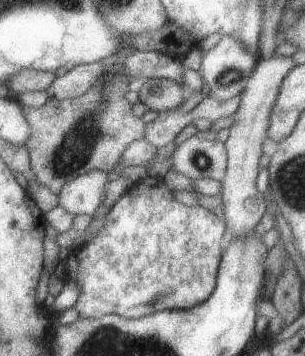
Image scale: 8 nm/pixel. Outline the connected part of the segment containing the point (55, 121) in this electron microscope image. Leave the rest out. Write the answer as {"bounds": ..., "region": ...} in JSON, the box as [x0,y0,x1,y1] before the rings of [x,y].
{"bounds":[23,73,145,195],"region":[[[104,73],[96,85],[80,97],[57,100],[49,97],[40,107],[23,106],[24,117],[30,124],[30,137],[26,141],[34,177],[38,183],[59,195],[65,183],[90,171],[111,172],[116,169],[122,153],[132,141],[145,139],[145,121],[132,111],[126,99],[133,81],[128,75]]]}

